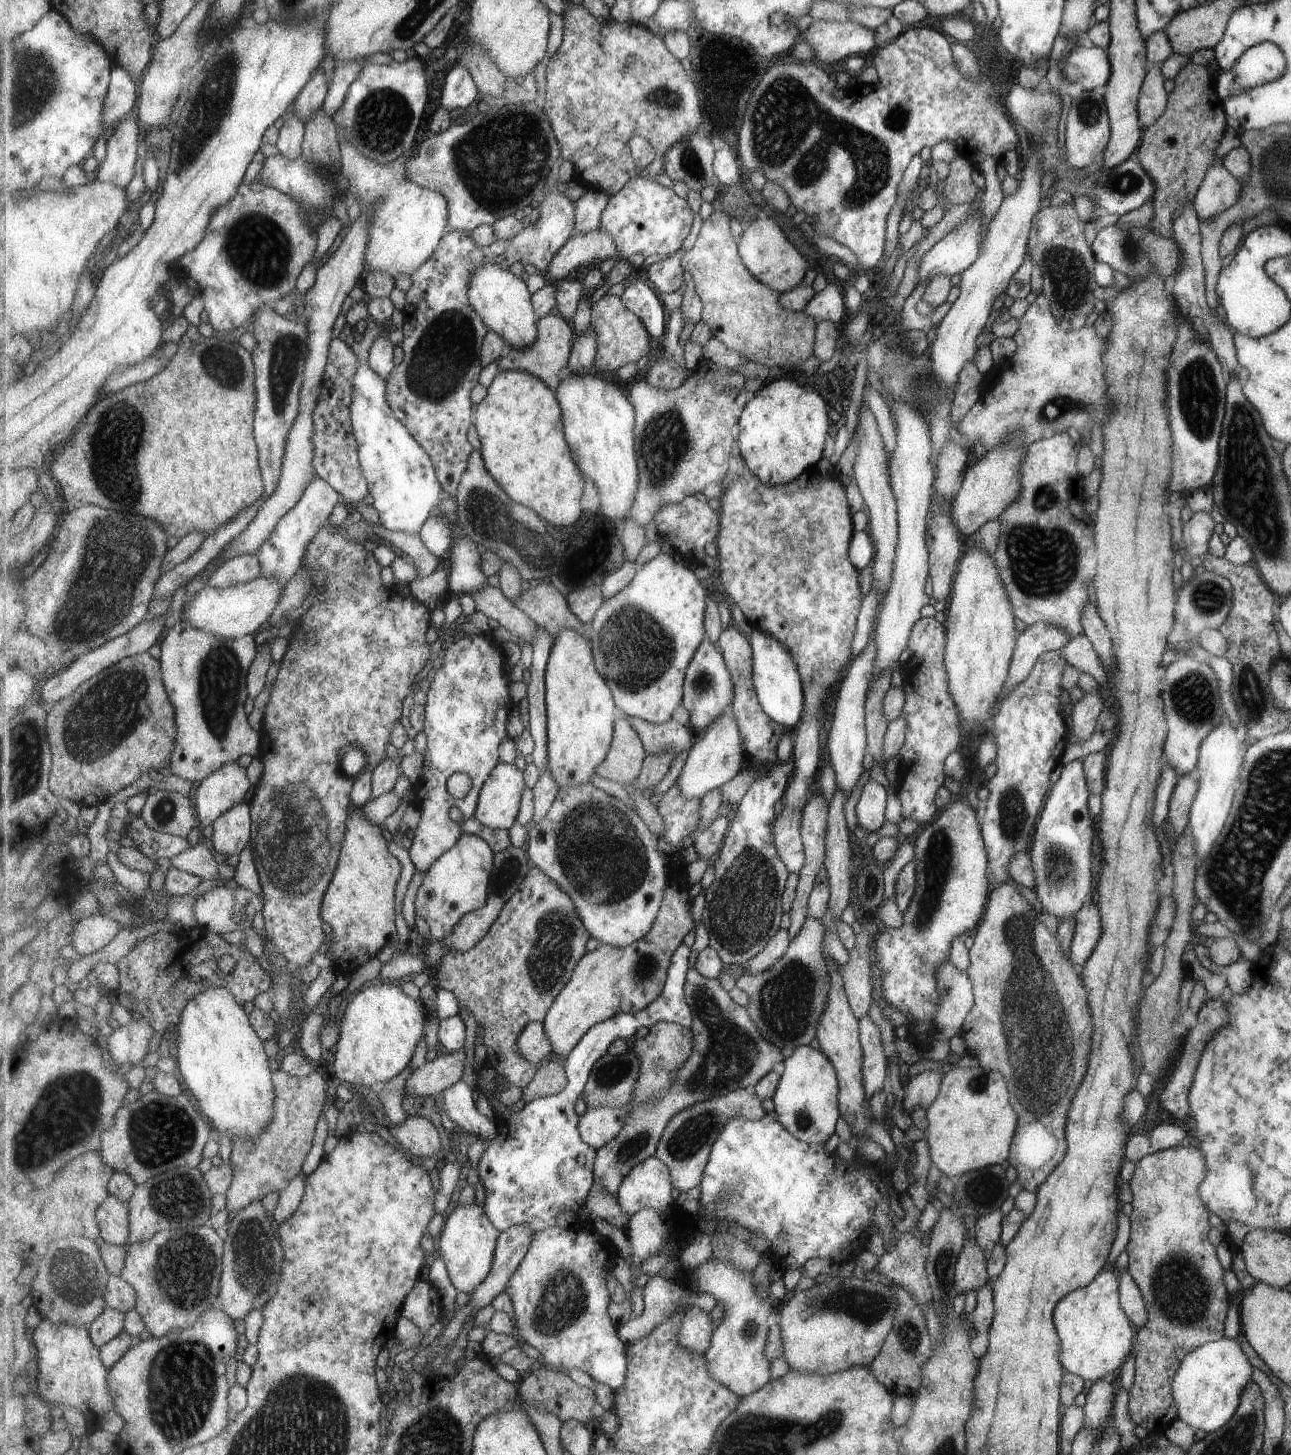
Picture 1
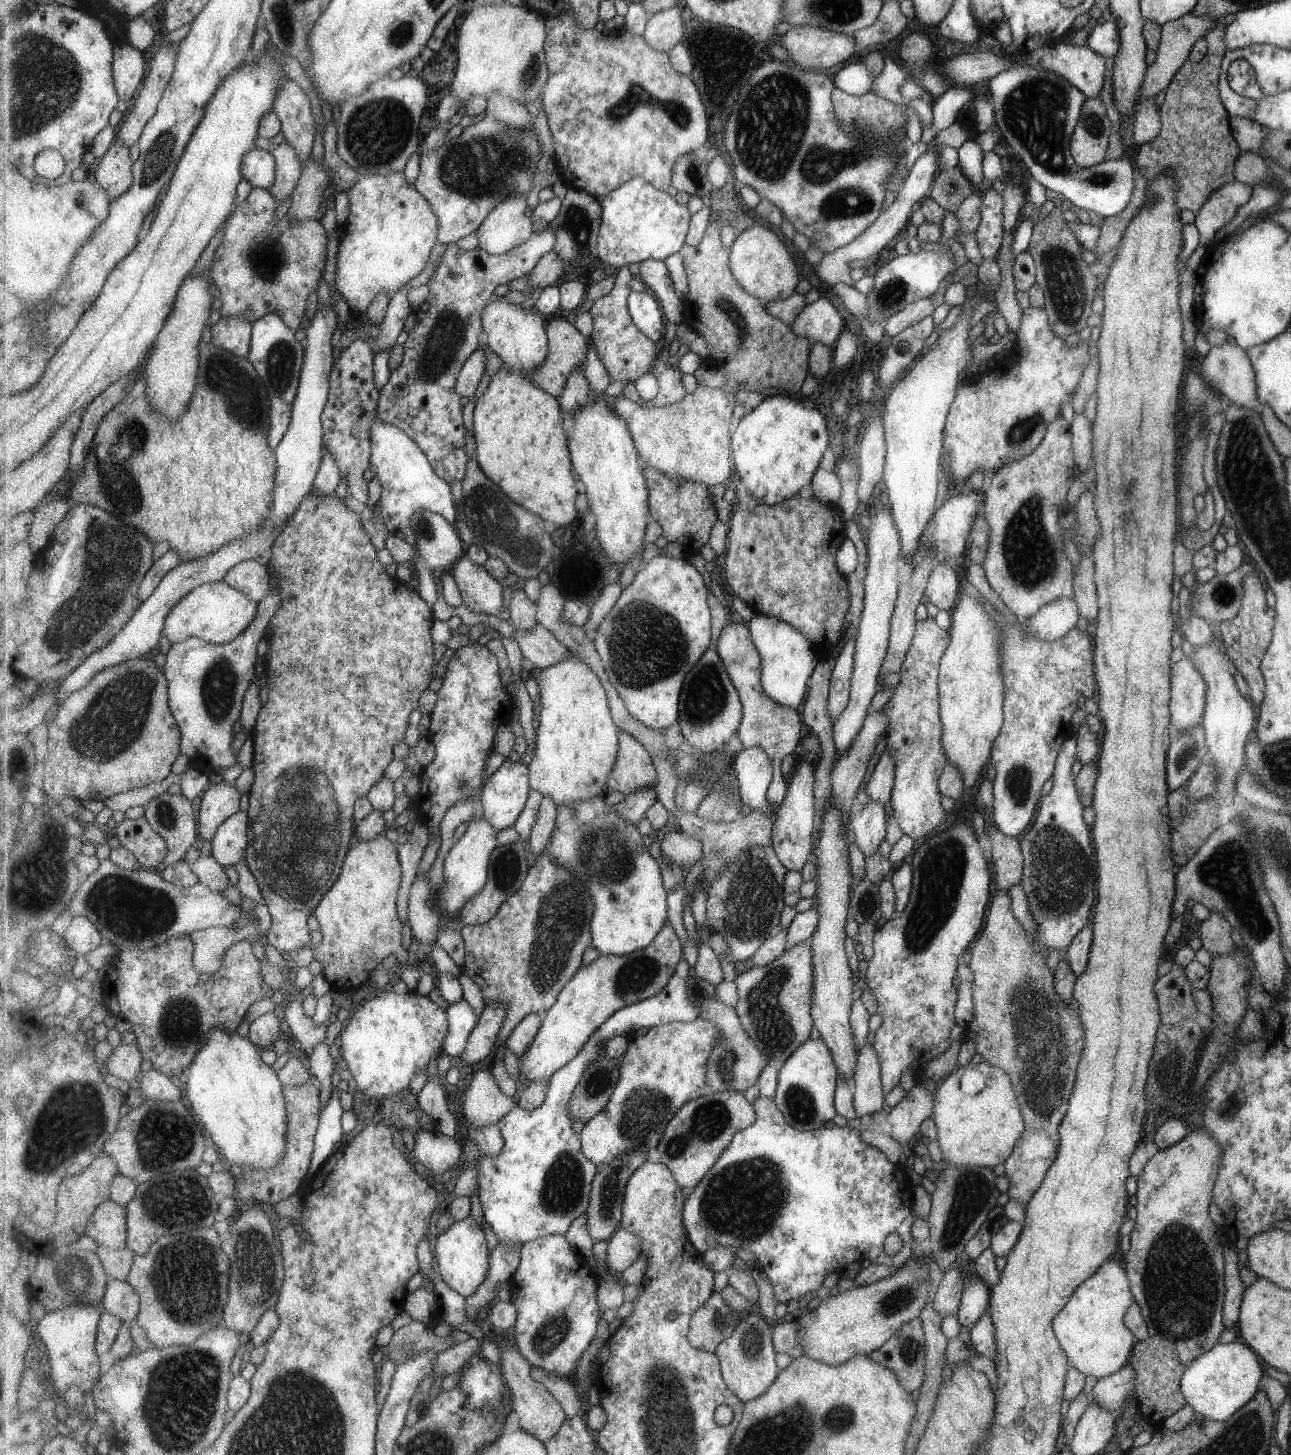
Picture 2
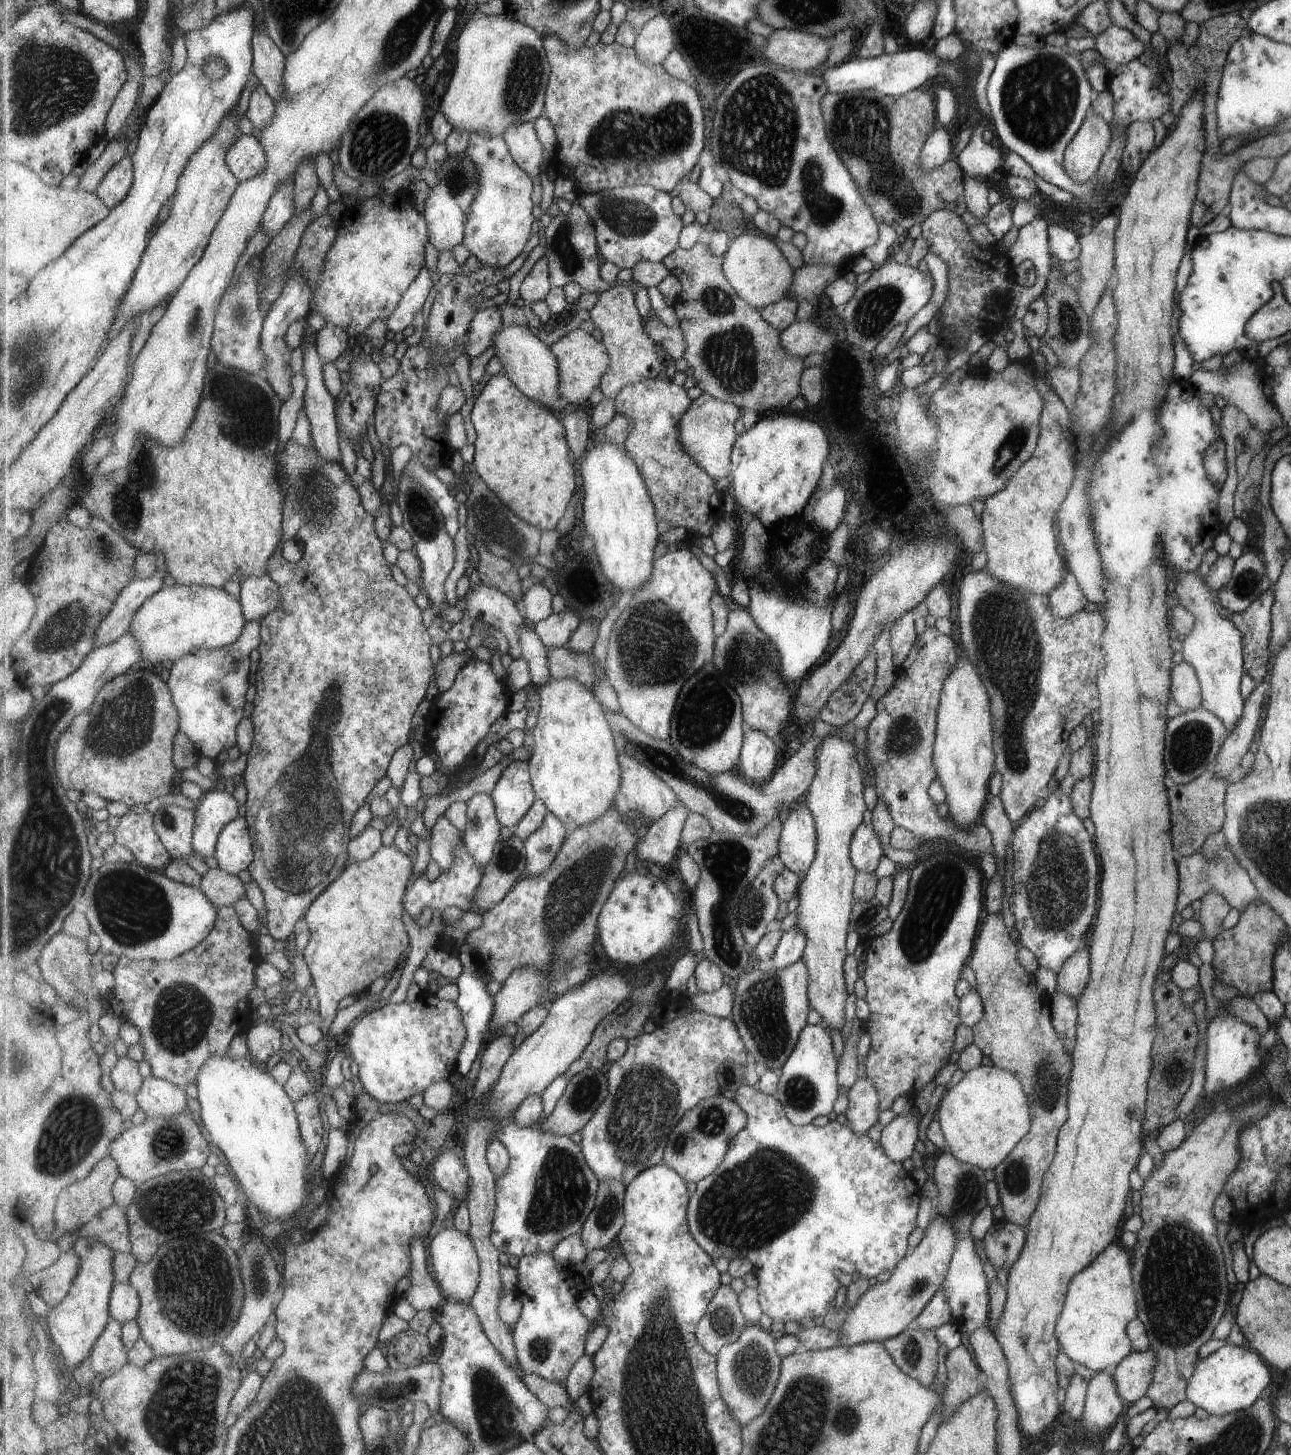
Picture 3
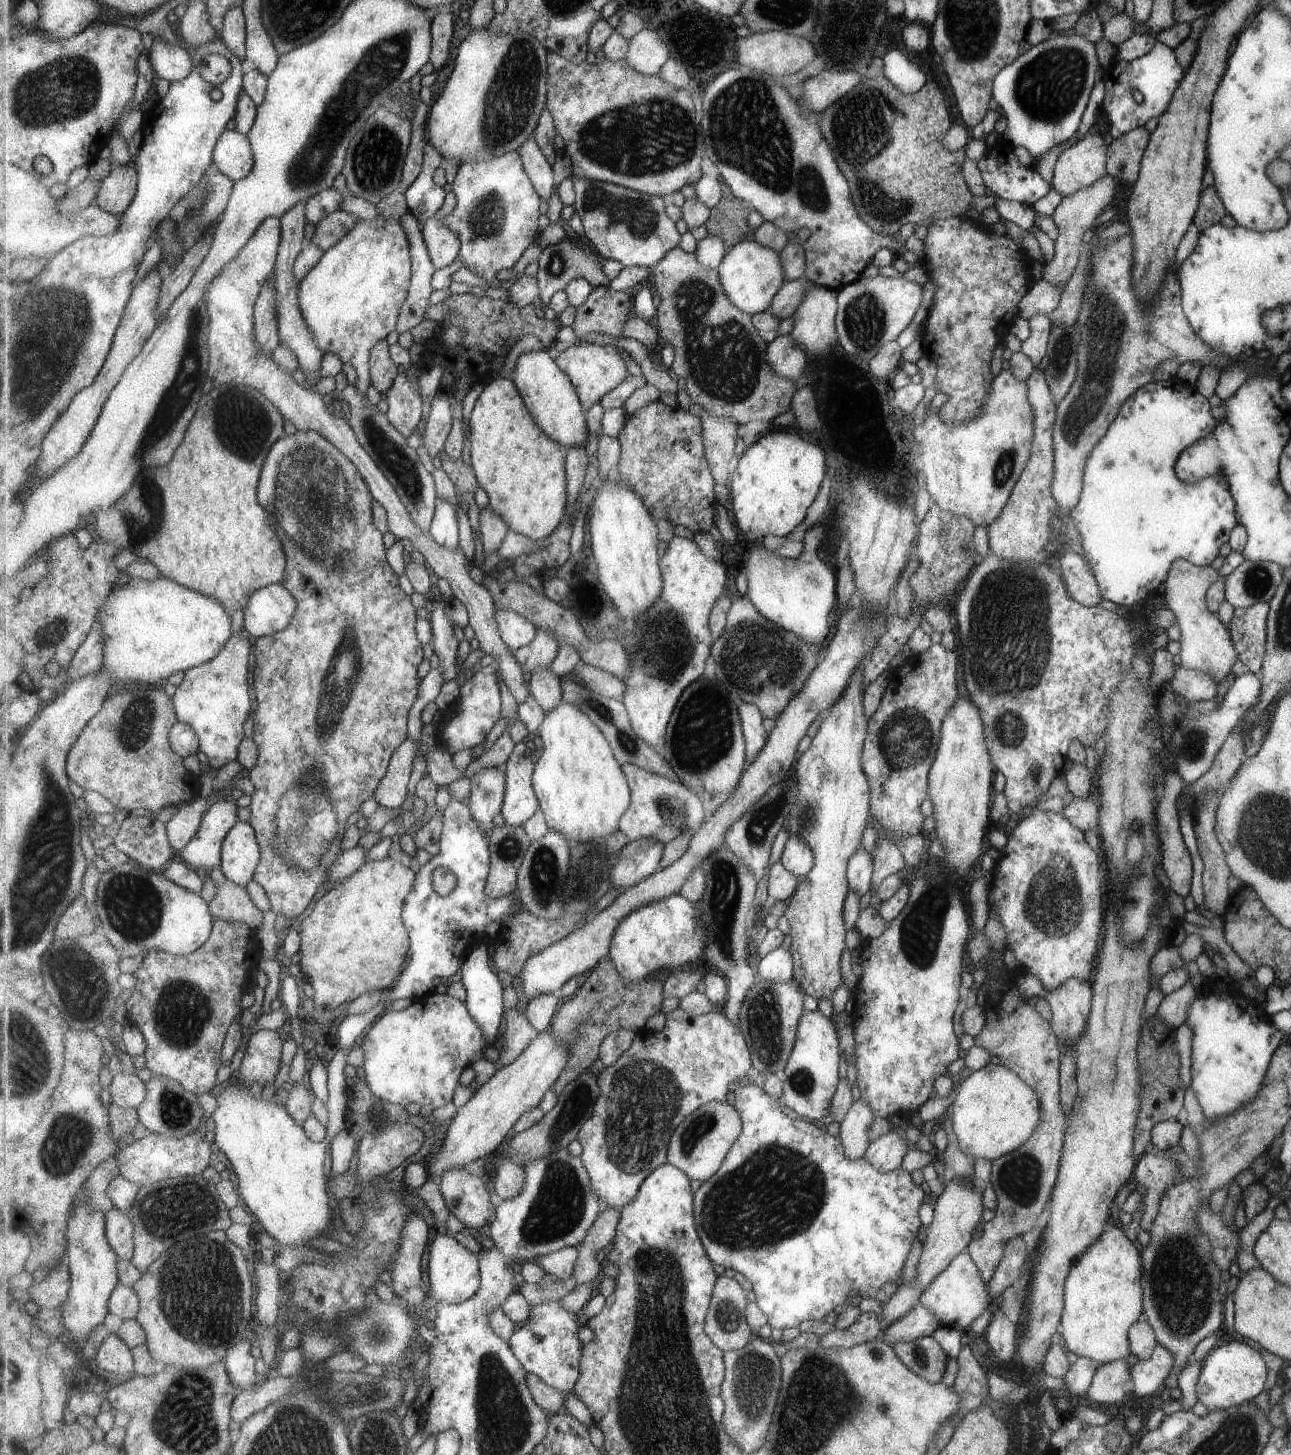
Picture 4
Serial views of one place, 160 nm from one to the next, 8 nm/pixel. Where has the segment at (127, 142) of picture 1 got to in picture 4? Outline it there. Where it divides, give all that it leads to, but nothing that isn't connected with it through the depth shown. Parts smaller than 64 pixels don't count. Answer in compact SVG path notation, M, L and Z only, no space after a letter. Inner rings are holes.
M133 163L115 166L104 178L95 204L111 214L120 214L132 204L138 191L138 170Z

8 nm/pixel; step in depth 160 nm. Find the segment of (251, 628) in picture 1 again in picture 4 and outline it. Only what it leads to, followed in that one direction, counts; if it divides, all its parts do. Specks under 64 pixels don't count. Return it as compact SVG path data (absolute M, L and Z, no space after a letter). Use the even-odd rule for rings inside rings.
M160 576L154 580L131 578L131 581L128 583L121 586L117 585L103 601L96 618L96 624L97 621L102 624L102 629L106 636L102 666L106 669L106 672L114 678L115 684L113 684L113 688L117 687L117 684L121 684L121 686L131 686L131 684L133 684L133 686L135 686L135 684L149 684L154 686L154 684L161 682L161 680L167 680L167 678L173 676L175 672L187 672L193 667L205 664L213 660L225 648L229 639L232 637L231 630L233 630L233 620L231 620L231 615L226 611L223 603L220 603L216 598L202 595L200 592L175 582L175 580L167 578L166 576Z

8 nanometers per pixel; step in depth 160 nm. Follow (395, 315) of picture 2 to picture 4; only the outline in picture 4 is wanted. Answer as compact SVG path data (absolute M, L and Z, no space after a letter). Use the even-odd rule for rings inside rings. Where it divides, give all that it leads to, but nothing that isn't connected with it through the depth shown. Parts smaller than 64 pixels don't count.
M408 210L399 220L404 226L411 243L412 281L404 308L401 311L398 327L399 334L405 330L413 330L425 318L425 310L429 306L429 296L433 294L431 284L433 275L438 269L432 261L427 243L422 233L420 220Z

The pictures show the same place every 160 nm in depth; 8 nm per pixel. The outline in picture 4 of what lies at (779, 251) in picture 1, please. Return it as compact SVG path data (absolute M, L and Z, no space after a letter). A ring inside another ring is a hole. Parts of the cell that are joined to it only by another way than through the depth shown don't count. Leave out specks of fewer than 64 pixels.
M755 239L737 244L723 256L717 269L729 300L734 302L737 308L752 315L768 311L773 299L786 283L780 254L759 244Z

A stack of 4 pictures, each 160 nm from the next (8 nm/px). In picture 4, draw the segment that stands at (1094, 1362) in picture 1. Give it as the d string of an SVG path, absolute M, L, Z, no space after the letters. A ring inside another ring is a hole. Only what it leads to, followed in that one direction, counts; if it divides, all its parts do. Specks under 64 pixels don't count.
M1109 1226L1079 1256L1064 1282L1064 1314L1059 1331L1069 1352L1096 1363L1129 1359L1129 1328L1143 1316L1142 1264L1137 1248L1119 1228Z

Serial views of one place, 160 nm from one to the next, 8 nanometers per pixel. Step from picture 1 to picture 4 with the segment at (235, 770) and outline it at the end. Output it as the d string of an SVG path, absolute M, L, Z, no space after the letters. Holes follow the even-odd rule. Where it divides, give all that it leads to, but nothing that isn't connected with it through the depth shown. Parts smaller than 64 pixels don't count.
M222 796L215 801L197 831L196 837L181 851L177 858L197 868L217 868L222 866L224 840L239 822L239 807Z

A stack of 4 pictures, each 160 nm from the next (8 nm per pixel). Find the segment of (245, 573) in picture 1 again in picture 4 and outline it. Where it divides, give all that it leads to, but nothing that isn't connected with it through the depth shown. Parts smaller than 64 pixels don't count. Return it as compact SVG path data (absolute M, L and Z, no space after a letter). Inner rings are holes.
M279 583L259 589L244 612L244 632L254 640L285 630L296 616L297 599Z

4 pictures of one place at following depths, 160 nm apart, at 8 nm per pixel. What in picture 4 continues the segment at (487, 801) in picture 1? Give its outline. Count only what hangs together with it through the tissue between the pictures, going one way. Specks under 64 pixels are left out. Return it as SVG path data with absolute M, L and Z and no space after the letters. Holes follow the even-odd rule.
M529 743L517 744L506 763L508 784L501 813L505 822L514 827L523 826L540 809L533 780L537 762L529 757Z

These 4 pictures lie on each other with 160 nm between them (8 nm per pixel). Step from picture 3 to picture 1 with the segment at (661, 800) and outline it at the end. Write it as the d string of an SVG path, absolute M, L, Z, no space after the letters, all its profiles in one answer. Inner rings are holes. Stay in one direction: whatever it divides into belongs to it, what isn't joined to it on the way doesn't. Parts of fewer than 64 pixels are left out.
M618 713L609 757L605 758L597 772L604 779L624 786L639 779L648 756L630 718L626 714Z

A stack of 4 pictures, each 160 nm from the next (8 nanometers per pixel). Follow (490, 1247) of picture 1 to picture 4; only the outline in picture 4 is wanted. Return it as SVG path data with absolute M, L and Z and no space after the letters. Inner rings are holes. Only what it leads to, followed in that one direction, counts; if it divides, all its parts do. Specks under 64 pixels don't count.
M448 1232L438 1233L435 1240L430 1244L429 1250L429 1296L432 1296L437 1304L458 1305L469 1300L481 1288L480 1256L463 1246L454 1235Z

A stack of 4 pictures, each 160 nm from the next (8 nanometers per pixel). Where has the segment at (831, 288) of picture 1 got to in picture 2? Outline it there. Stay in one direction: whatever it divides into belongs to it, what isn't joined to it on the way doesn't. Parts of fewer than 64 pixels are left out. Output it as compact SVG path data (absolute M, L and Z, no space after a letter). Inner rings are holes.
M819 296L815 302L805 305L802 313L791 324L796 335L833 348L843 328L842 318L830 301Z

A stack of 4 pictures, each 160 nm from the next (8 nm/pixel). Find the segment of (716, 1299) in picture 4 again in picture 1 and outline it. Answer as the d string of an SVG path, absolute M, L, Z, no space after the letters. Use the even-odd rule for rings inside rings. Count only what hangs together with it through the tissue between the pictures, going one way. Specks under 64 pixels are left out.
M701 1306L693 1307L686 1312L677 1332L679 1344L693 1354L703 1354L711 1346L715 1326L716 1322L711 1320L711 1316Z

